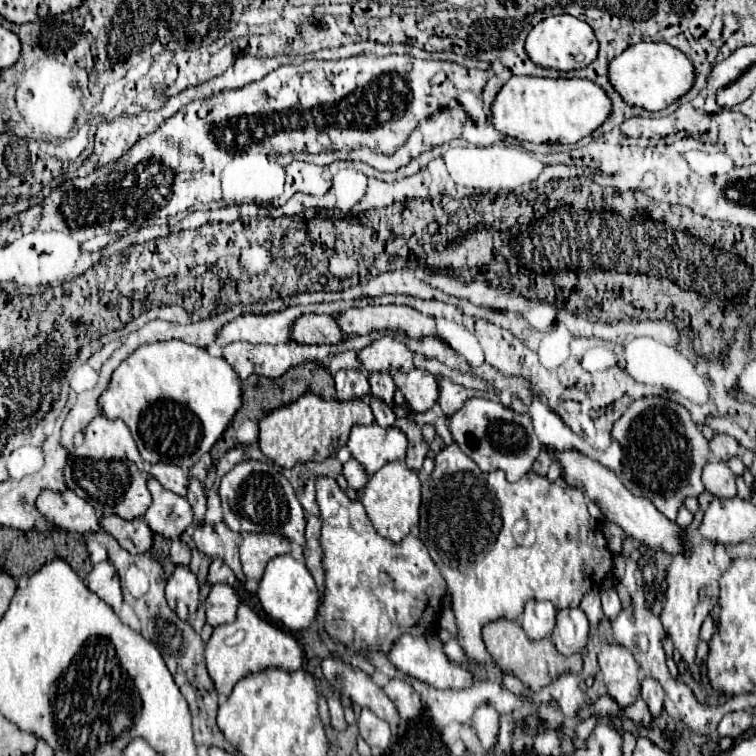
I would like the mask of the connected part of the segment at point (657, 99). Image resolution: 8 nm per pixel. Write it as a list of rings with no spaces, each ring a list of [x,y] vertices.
[[[640,42],[616,56],[608,66],[608,78],[614,90],[628,106],[644,108],[650,112],[660,112],[668,108],[674,100],[684,96],[694,84],[694,66],[676,48],[666,42]]]

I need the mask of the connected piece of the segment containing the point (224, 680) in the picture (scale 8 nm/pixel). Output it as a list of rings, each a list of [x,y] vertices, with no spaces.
[[[240,604],[238,608],[238,618],[232,624],[222,624],[216,626],[212,632],[212,638],[206,642],[206,664],[210,678],[216,686],[216,690],[224,696],[228,696],[234,688],[234,684],[248,676],[248,674],[258,674],[260,670],[266,668],[280,668],[280,670],[298,670],[302,666],[304,652],[300,644],[280,628],[268,624],[260,616],[256,616],[246,604]]]

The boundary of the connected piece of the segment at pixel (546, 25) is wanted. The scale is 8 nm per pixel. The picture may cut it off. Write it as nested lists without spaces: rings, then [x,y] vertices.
[[[552,16],[542,20],[540,24],[536,24],[528,38],[526,38],[526,54],[532,62],[536,62],[536,66],[540,68],[550,68],[550,70],[558,70],[558,72],[570,72],[570,70],[578,70],[578,68],[586,68],[598,54],[598,40],[592,32],[592,28],[574,18],[574,16]]]

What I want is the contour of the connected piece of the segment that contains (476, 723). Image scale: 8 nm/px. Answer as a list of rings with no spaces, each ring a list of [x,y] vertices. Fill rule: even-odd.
[[[480,706],[474,712],[472,726],[486,750],[492,750],[496,744],[496,732],[498,732],[498,712],[492,706]]]

